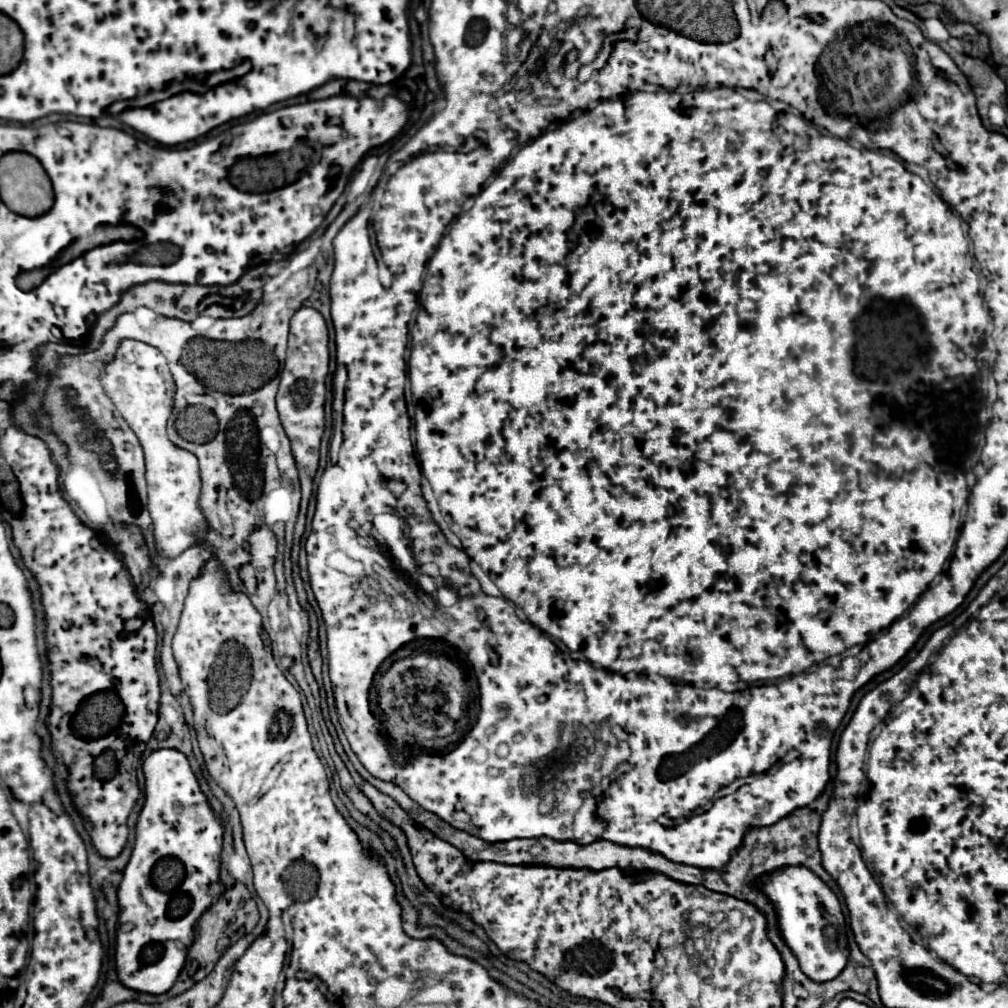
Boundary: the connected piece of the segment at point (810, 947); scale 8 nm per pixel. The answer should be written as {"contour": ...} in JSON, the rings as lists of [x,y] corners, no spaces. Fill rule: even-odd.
{"contour":[[[805,866],[777,868],[771,874],[759,876],[755,884],[775,906],[781,938],[799,960],[799,966],[805,972],[805,976],[809,976],[815,982],[833,980],[833,976],[837,976],[841,968],[845,968],[847,964],[847,950],[839,948],[837,944],[839,932],[845,928],[845,920],[833,890]]]}

